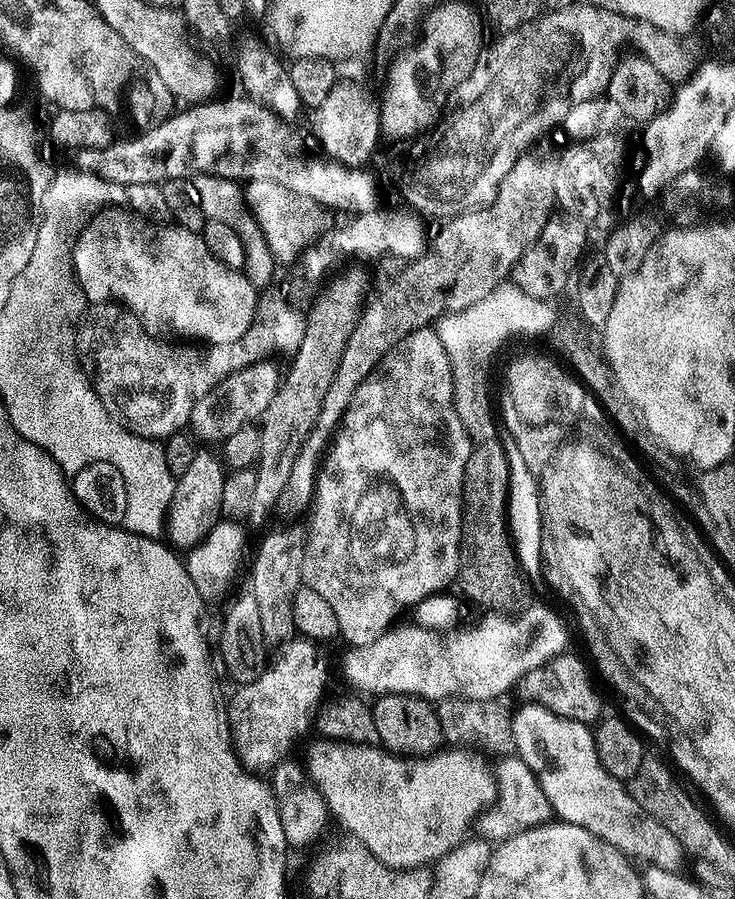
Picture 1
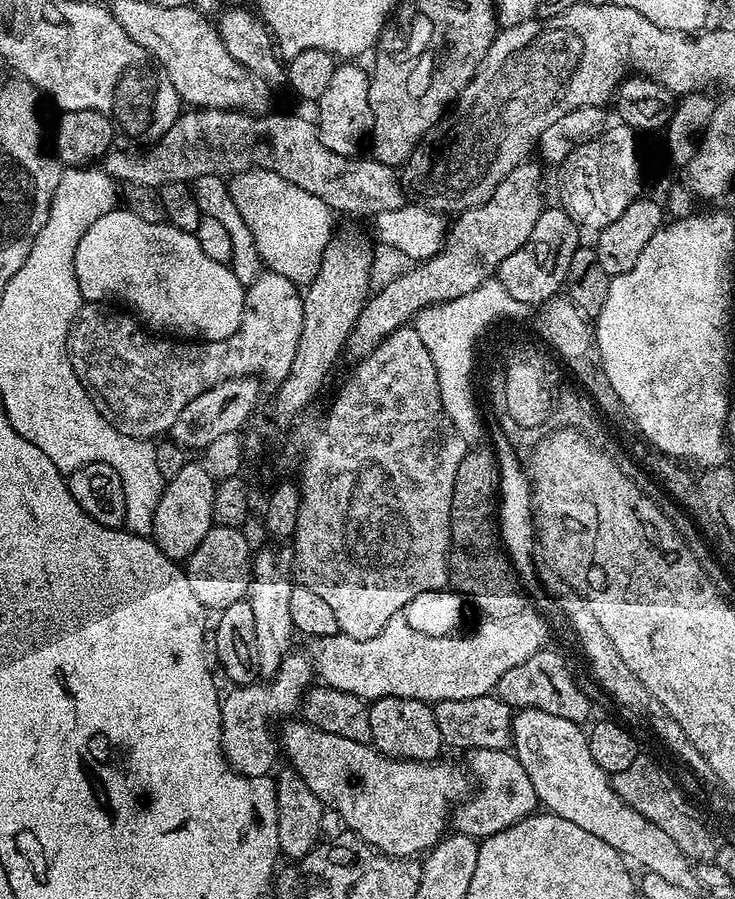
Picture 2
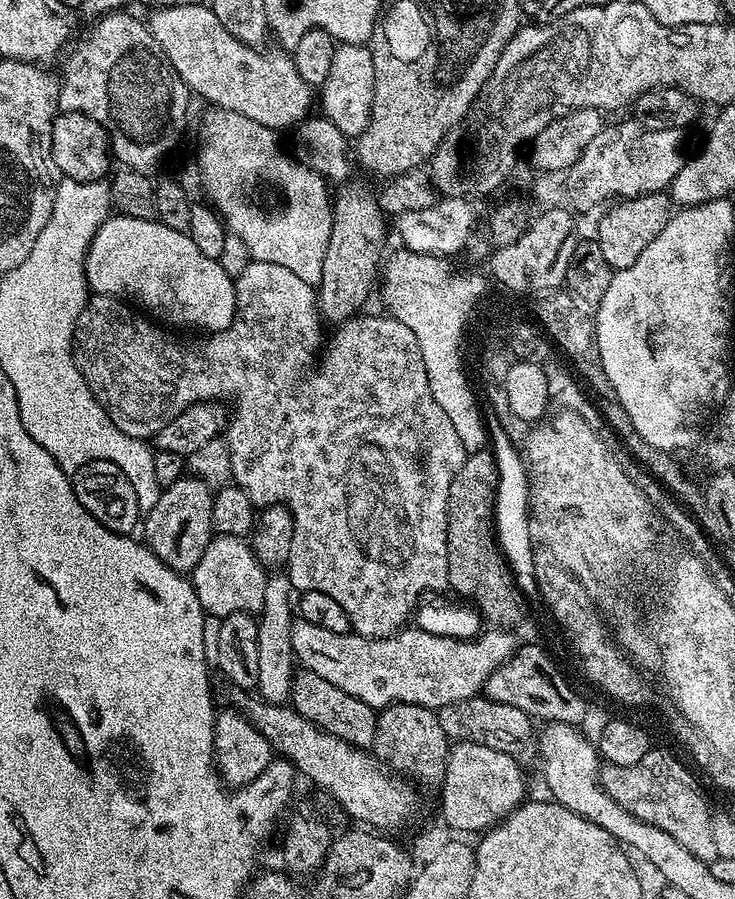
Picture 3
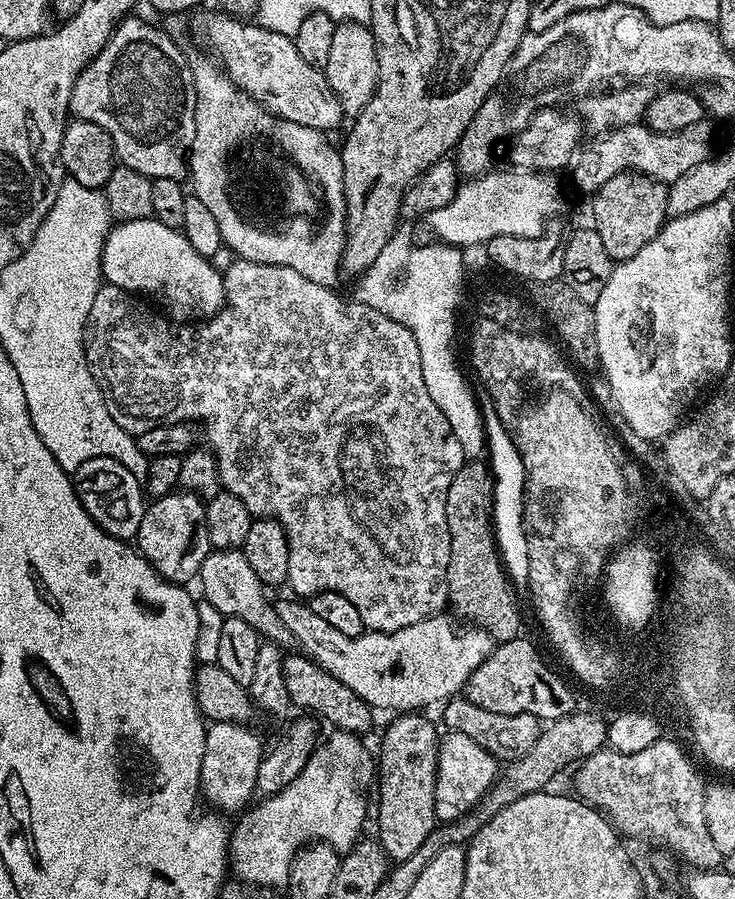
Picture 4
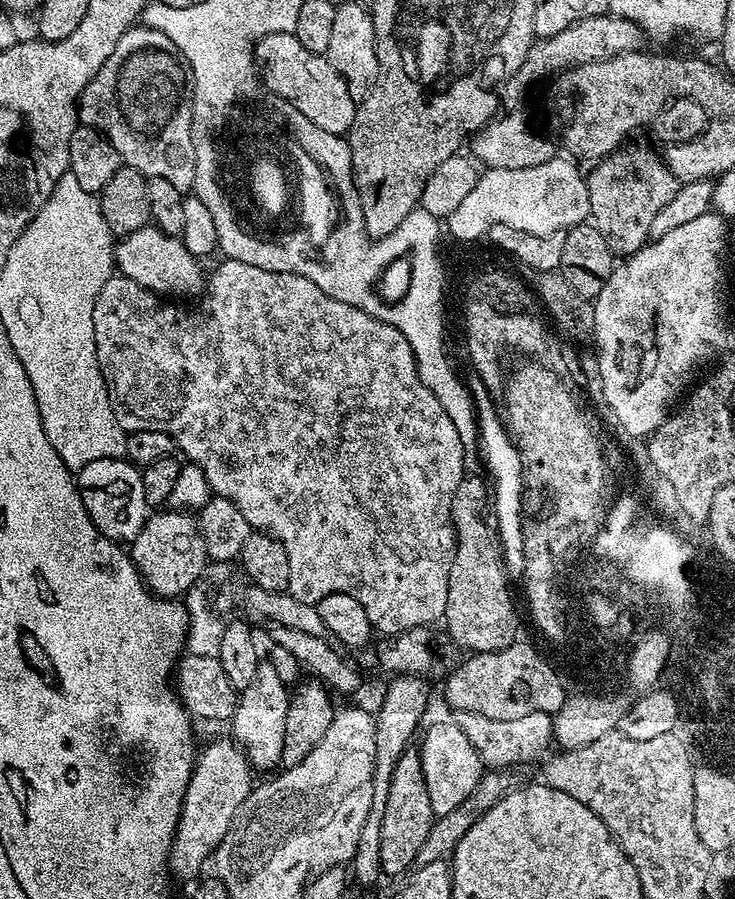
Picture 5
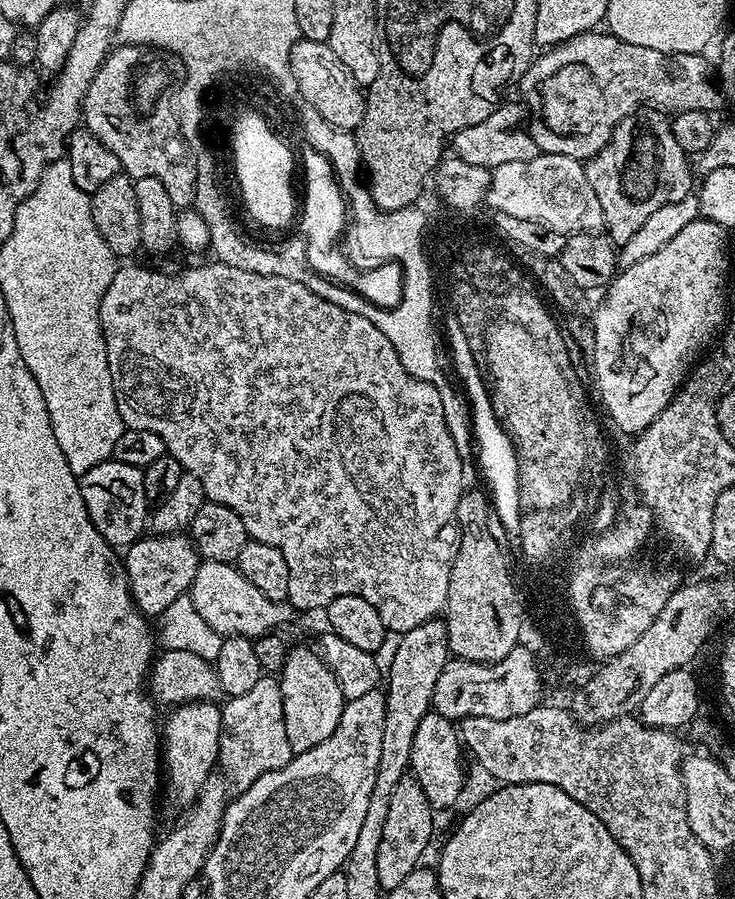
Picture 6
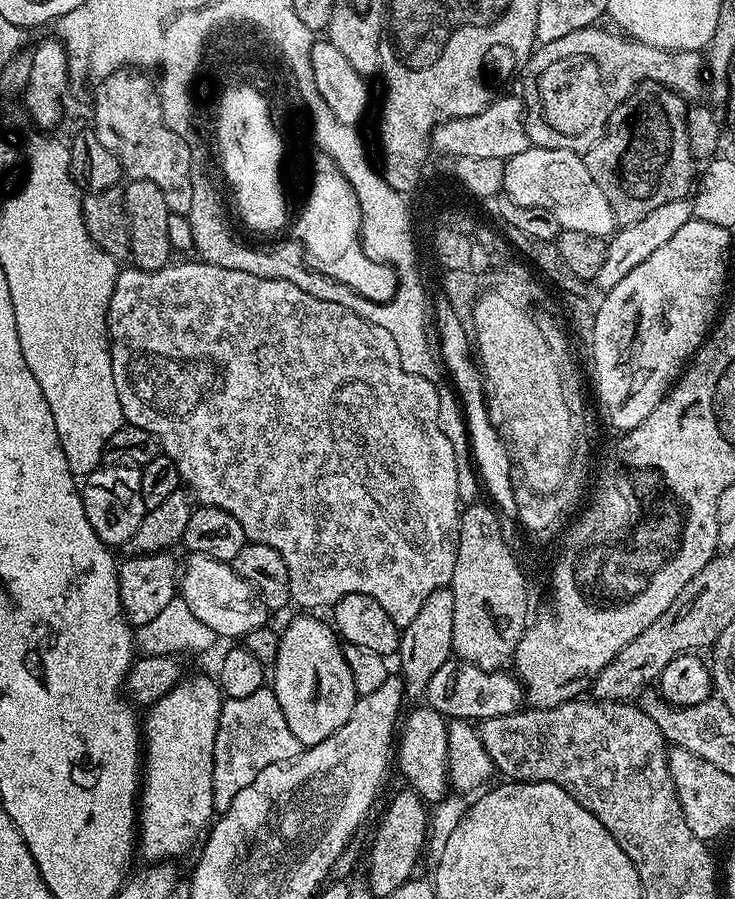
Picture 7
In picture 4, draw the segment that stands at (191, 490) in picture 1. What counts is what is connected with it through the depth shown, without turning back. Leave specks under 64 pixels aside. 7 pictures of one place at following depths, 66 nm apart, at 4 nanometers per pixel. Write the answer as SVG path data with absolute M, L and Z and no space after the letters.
M177 490L168 496L157 496L145 507L142 522L138 526L135 539L140 540L138 551L154 566L156 573L171 584L188 586L199 577L202 562L206 562L208 553L213 551L210 534L206 530L206 504L193 491Z

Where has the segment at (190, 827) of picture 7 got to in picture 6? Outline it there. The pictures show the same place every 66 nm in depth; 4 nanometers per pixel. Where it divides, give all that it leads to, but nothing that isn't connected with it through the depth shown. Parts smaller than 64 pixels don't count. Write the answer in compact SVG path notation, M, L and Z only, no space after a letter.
M196 700L193 704L182 704L171 709L168 721L162 724L162 772L166 777L166 796L176 810L189 808L198 798L202 786L213 775L220 758L221 705L206 700Z

